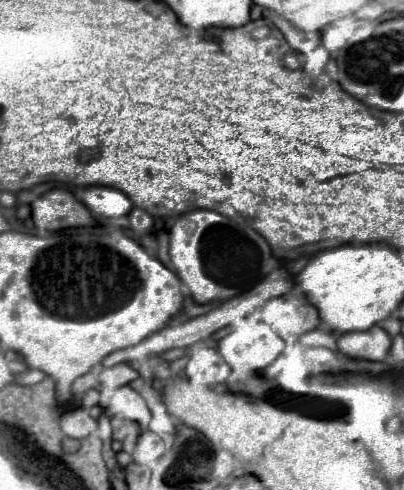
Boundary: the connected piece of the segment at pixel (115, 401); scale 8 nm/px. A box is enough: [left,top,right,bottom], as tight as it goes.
[110,386,150,426]

